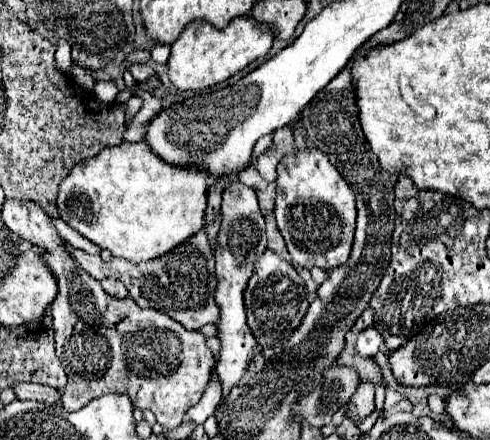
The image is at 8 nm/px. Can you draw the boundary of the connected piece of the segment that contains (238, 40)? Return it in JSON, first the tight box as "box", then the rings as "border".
{"box":[169,16,273,90],"border":[[[253,16],[235,18],[223,30],[207,22],[191,22],[177,38],[177,42],[171,44],[169,80],[179,90],[203,90],[215,86],[243,70],[253,60],[265,56],[271,44],[273,44],[271,30],[261,26]]]}

